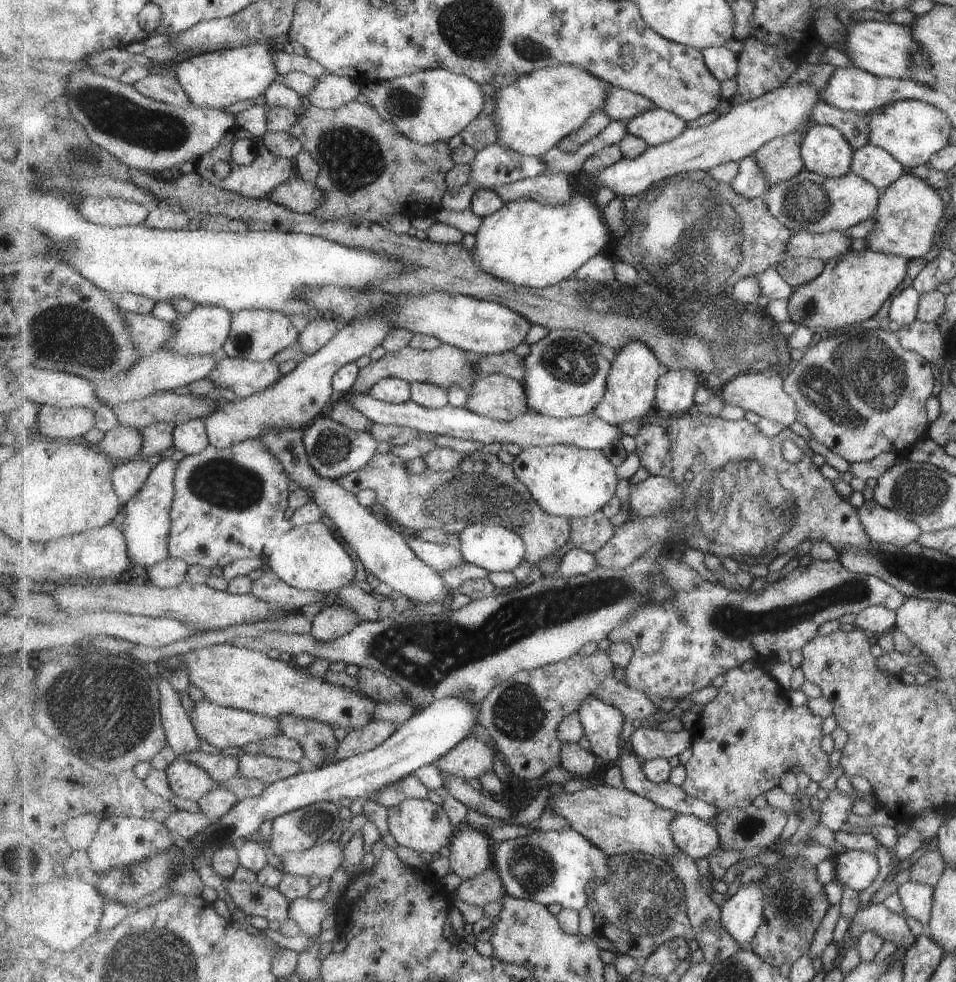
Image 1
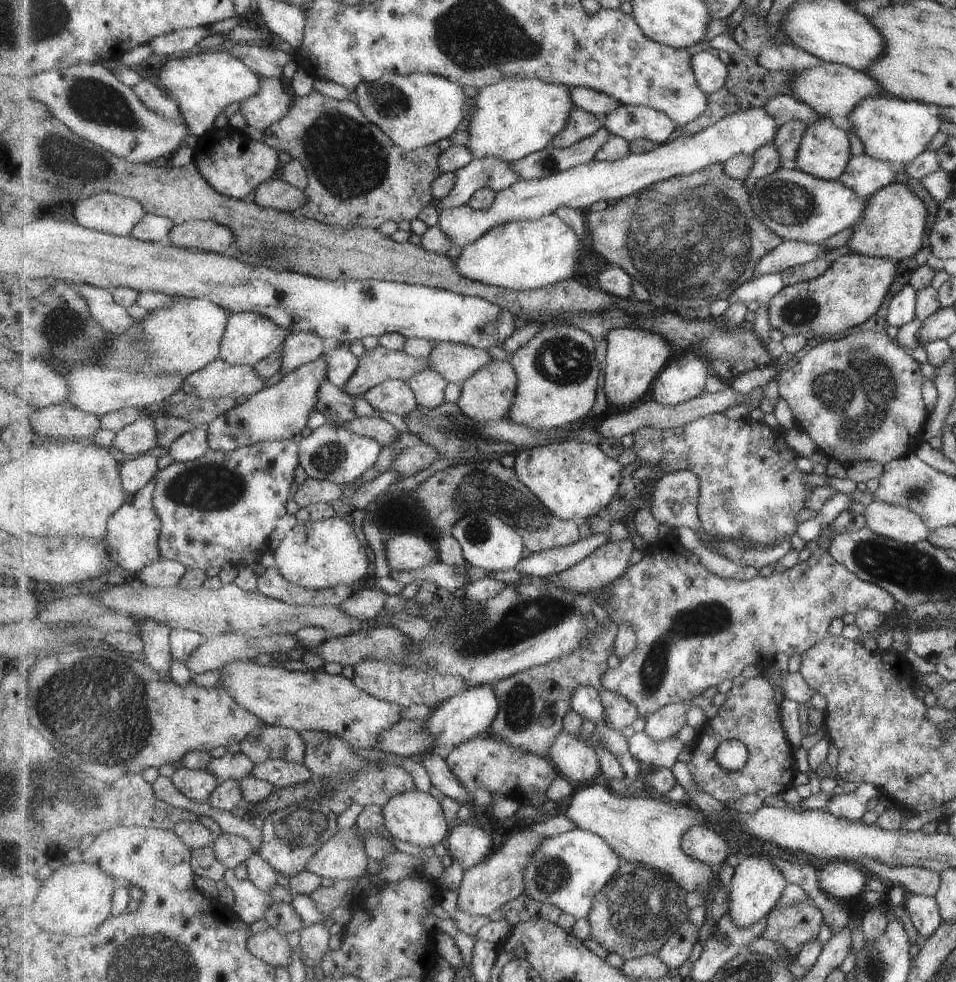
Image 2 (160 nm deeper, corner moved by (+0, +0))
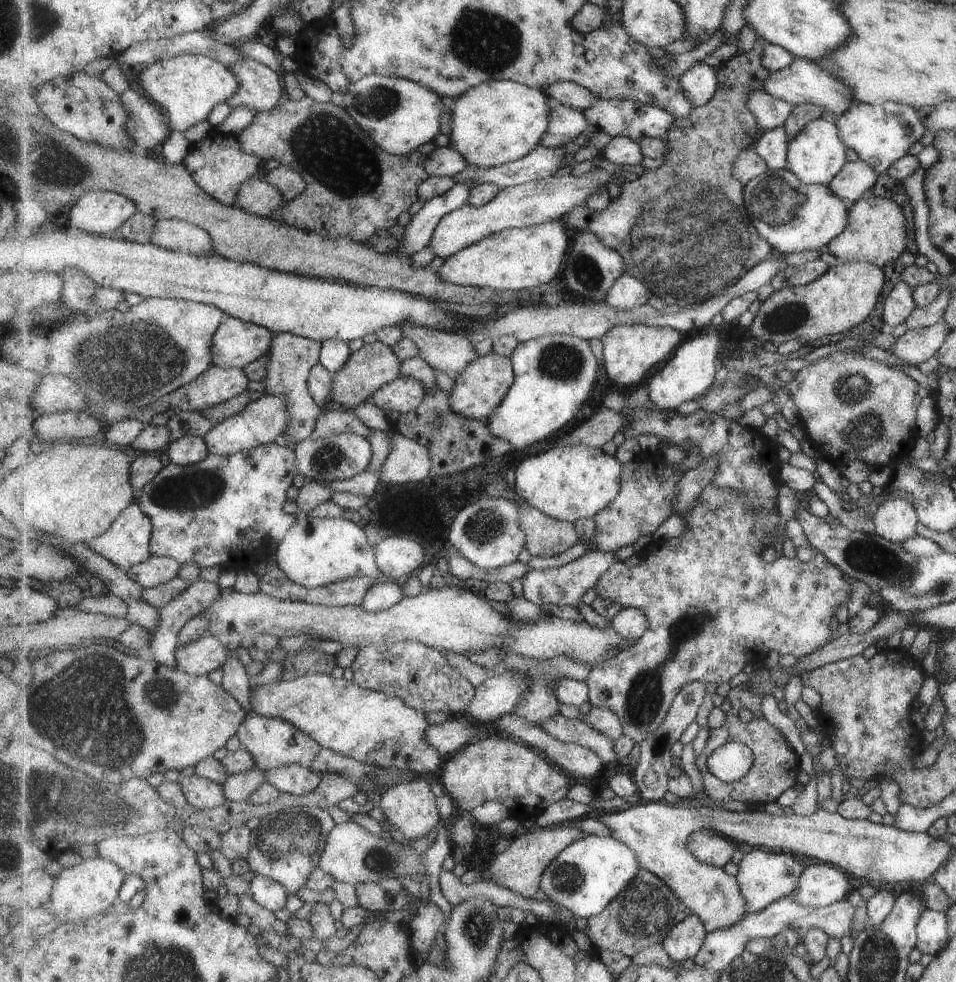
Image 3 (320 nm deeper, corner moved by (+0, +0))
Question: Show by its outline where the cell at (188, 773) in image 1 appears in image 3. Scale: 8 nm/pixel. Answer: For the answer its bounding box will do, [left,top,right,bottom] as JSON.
[179,776,227,809]

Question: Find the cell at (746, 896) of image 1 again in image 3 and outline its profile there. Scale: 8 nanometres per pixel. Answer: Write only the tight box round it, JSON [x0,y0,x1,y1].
[736,848,806,914]

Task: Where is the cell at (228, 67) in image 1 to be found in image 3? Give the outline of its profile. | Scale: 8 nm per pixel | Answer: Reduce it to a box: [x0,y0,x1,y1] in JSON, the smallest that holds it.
[139,54,240,132]

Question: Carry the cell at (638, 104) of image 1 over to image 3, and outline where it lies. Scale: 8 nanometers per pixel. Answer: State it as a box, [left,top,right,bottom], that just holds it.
[543,81,599,110]

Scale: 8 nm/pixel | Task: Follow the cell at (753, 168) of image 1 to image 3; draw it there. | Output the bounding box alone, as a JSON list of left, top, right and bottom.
[754,125,789,169]

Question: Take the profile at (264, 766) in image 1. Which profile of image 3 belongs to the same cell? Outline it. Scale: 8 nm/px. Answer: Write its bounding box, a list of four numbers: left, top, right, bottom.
[266,764,322,795]

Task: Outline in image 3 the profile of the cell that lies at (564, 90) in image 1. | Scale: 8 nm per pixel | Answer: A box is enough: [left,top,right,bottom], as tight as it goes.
[449,79,549,167]

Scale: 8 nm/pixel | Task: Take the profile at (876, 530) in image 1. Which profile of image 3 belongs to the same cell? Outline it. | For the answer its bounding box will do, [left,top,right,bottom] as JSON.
[872,495,918,543]

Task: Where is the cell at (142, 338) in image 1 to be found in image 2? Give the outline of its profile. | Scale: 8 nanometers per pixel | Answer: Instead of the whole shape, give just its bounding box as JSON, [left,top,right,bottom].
[74,283,138,334]

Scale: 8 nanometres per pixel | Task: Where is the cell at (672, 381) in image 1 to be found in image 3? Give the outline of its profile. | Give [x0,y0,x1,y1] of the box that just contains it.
[645,328,721,412]

